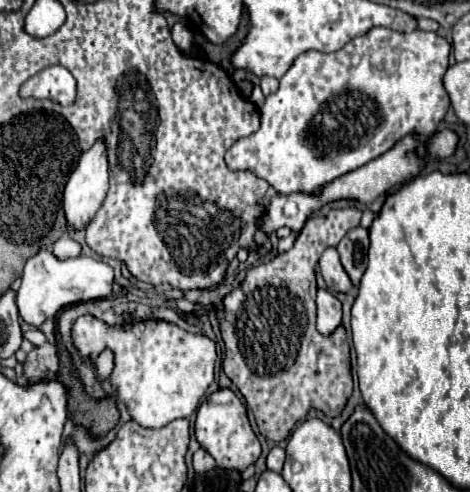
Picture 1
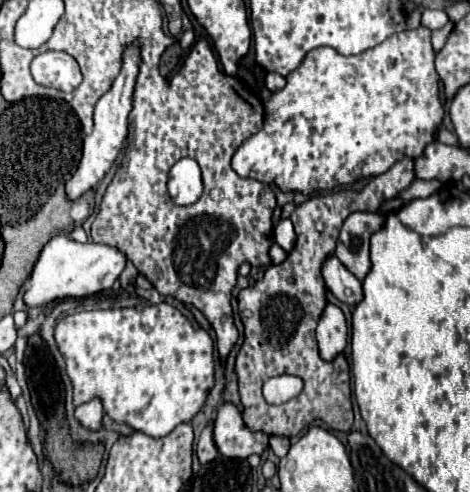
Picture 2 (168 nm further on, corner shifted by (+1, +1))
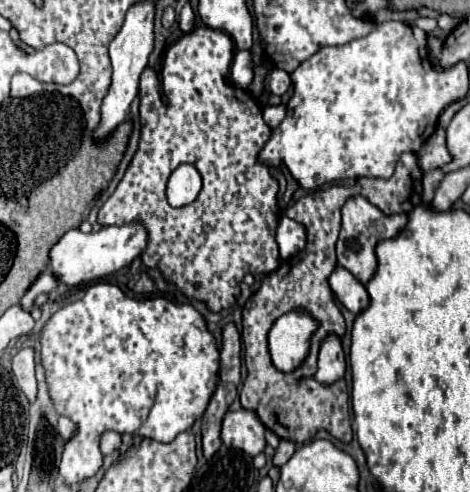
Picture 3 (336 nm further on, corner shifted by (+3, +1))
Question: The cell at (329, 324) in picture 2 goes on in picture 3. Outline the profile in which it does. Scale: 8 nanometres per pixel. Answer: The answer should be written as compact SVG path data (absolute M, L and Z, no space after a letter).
M328 336L320 346L316 380L324 382L328 386L328 384L344 378L344 372L346 372L346 358L344 358L344 352L342 352L340 338Z

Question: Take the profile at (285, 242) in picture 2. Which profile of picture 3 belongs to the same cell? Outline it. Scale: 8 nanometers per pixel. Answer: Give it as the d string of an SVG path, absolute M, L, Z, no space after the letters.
M282 216L280 220L280 230L278 230L278 246L280 246L280 256L286 260L300 252L306 246L306 230L300 226L300 222Z

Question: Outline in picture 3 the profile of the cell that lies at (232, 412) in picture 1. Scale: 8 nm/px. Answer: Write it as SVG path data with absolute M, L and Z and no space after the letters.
M244 408L238 412L228 412L222 422L222 442L228 448L244 450L250 456L264 452L264 426L258 420L256 412Z

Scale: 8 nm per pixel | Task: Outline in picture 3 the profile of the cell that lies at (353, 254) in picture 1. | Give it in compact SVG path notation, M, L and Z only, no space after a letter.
M364 196L348 198L346 204L342 206L342 230L340 230L340 238L336 244L338 264L342 268L350 270L362 284L368 284L376 272L376 266L378 266L376 264L376 244L380 240L396 238L400 234L400 230L404 230L406 224L408 224L406 214L386 216L376 206L372 206Z

